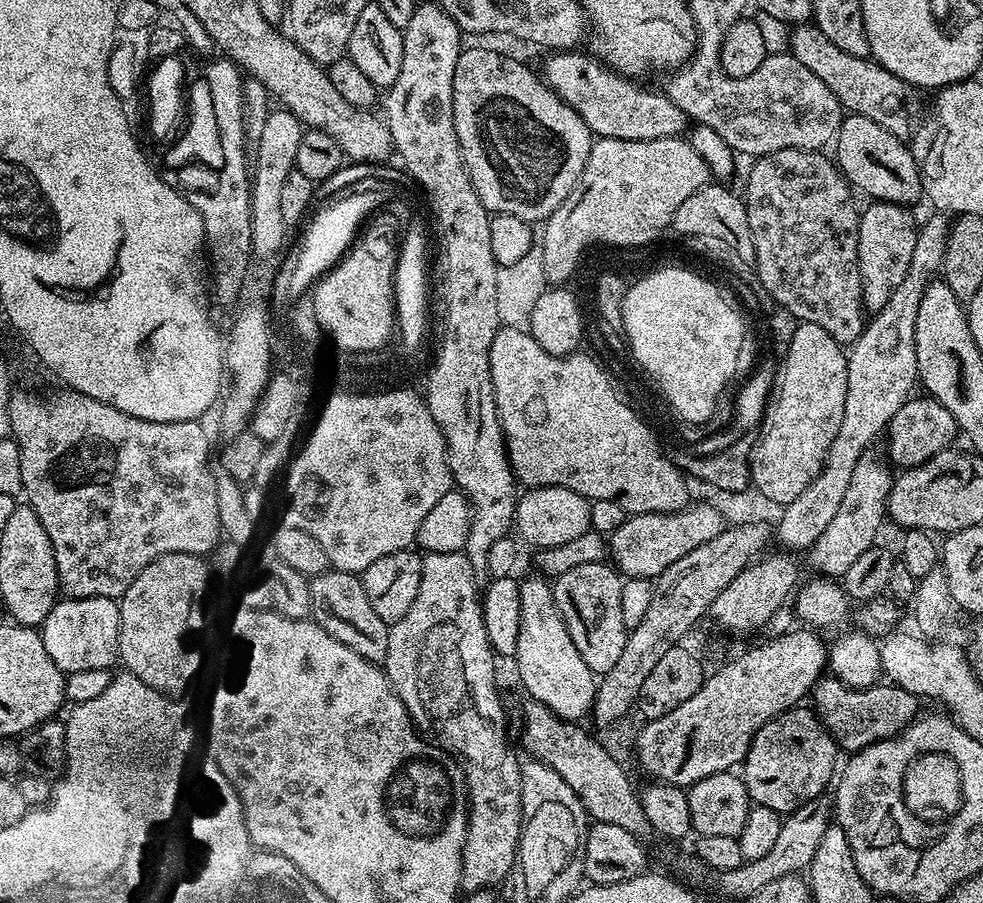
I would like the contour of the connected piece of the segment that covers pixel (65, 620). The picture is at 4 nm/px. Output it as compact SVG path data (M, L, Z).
M68 596L57 599L38 631L46 652L65 673L107 665L120 647L120 606L111 596Z

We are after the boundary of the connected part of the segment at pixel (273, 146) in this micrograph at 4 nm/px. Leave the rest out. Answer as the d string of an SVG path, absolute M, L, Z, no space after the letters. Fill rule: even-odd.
M279 110L280 112L272 112L264 120L264 125L260 128L260 137L256 140L256 160L254 156L254 163L250 168L250 195L248 197L248 209L250 210L250 238L252 239L253 253L257 252L272 252L275 248L280 248L284 244L284 231L286 231L286 225L282 218L282 182L286 182L286 174L290 174L294 171L294 165L296 163L296 155L298 154L298 142L300 141L300 133L302 131L302 125L291 112L287 110Z

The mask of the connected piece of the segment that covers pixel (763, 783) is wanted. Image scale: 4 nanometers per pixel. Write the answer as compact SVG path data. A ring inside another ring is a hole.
M804 707L789 708L766 722L748 747L742 765L742 779L753 805L761 804L775 812L790 814L821 795L828 783L828 787L833 783L837 771L836 738L811 707Z

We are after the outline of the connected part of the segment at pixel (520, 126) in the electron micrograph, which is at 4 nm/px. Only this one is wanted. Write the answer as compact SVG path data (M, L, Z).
M465 47L458 58L458 66L454 70L454 130L458 134L464 165L468 168L472 185L482 206L488 209L489 213L514 214L529 222L546 221L552 212L564 204L564 199L575 190L581 176L584 175L584 167L594 143L594 134L588 129L586 122L545 82L543 75L537 69L535 72L534 69L527 68L522 61L515 60L512 56L503 56L500 52L491 52L488 48Z

